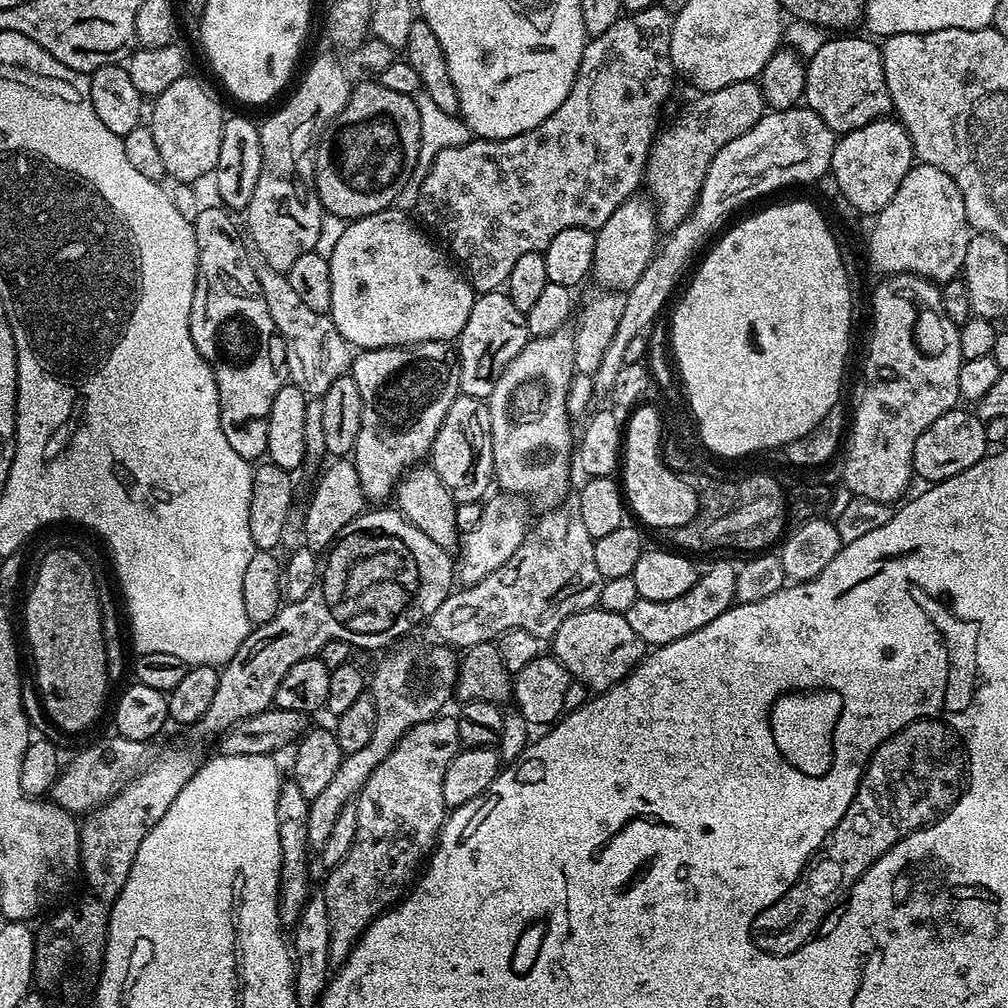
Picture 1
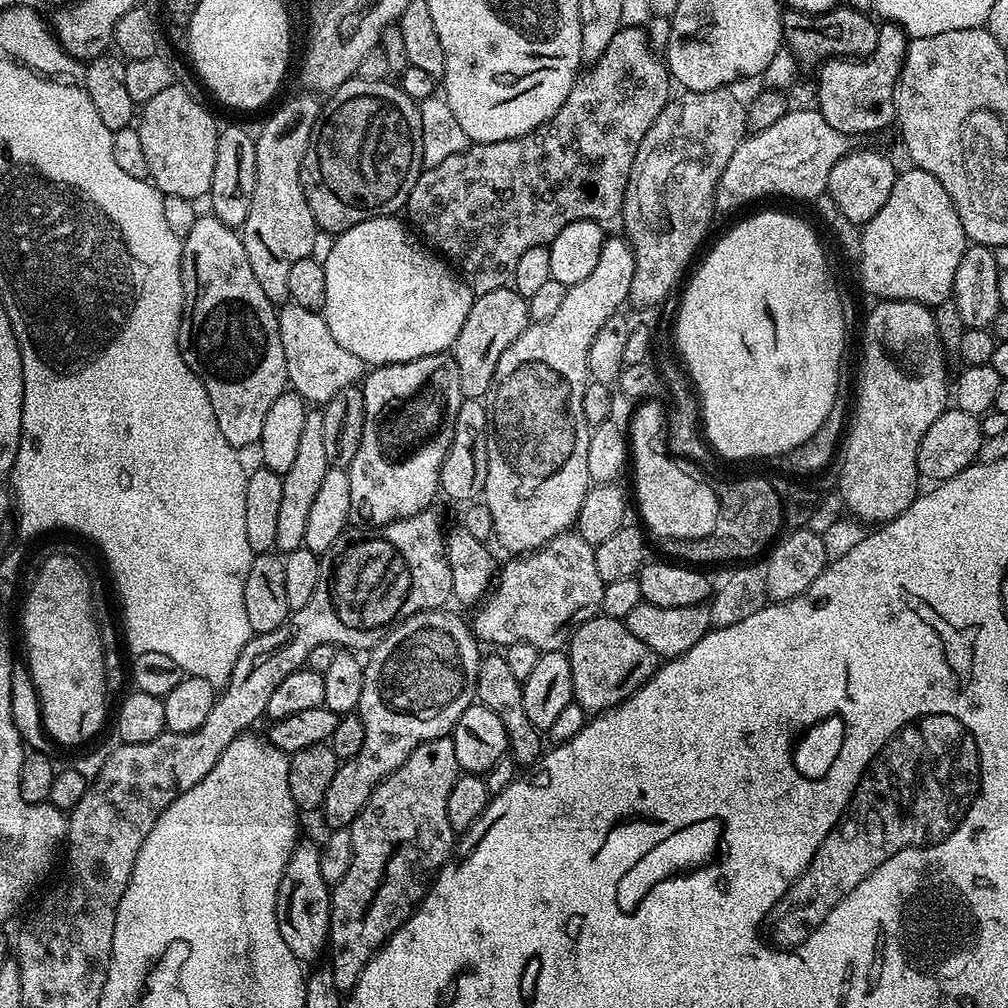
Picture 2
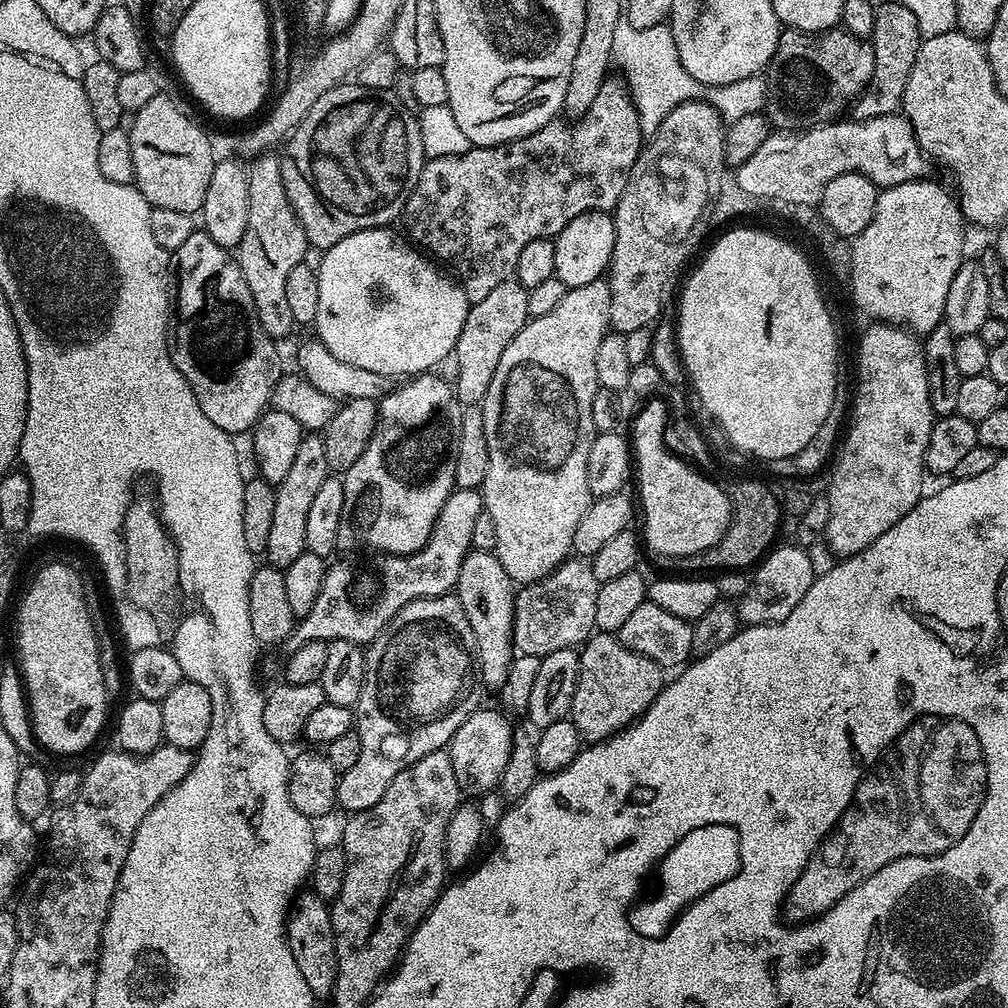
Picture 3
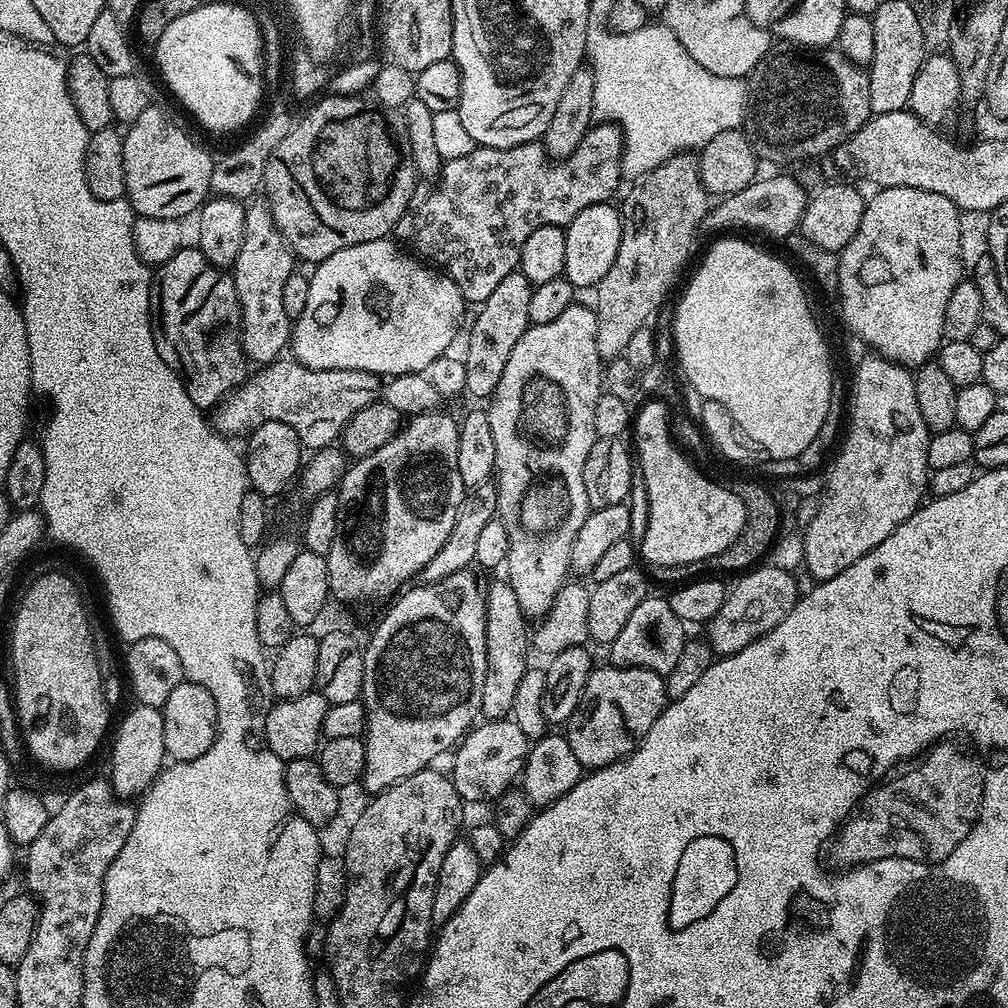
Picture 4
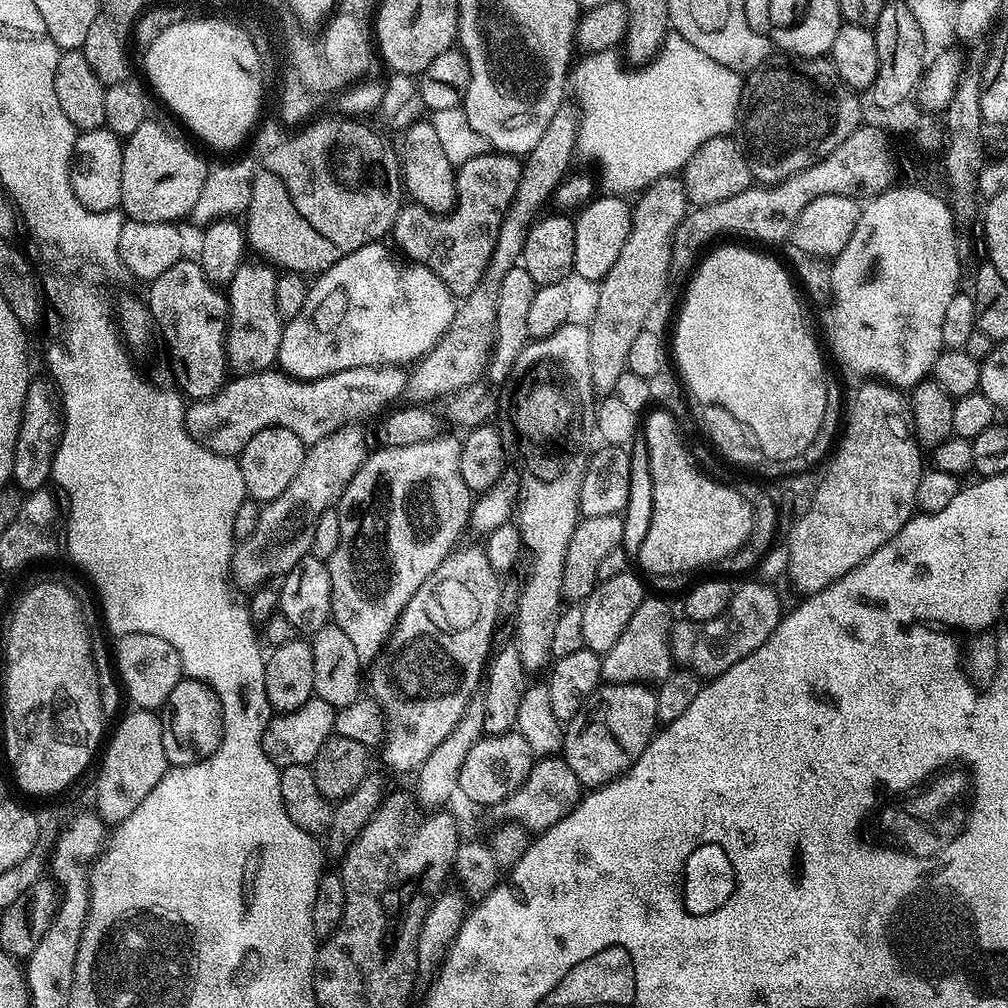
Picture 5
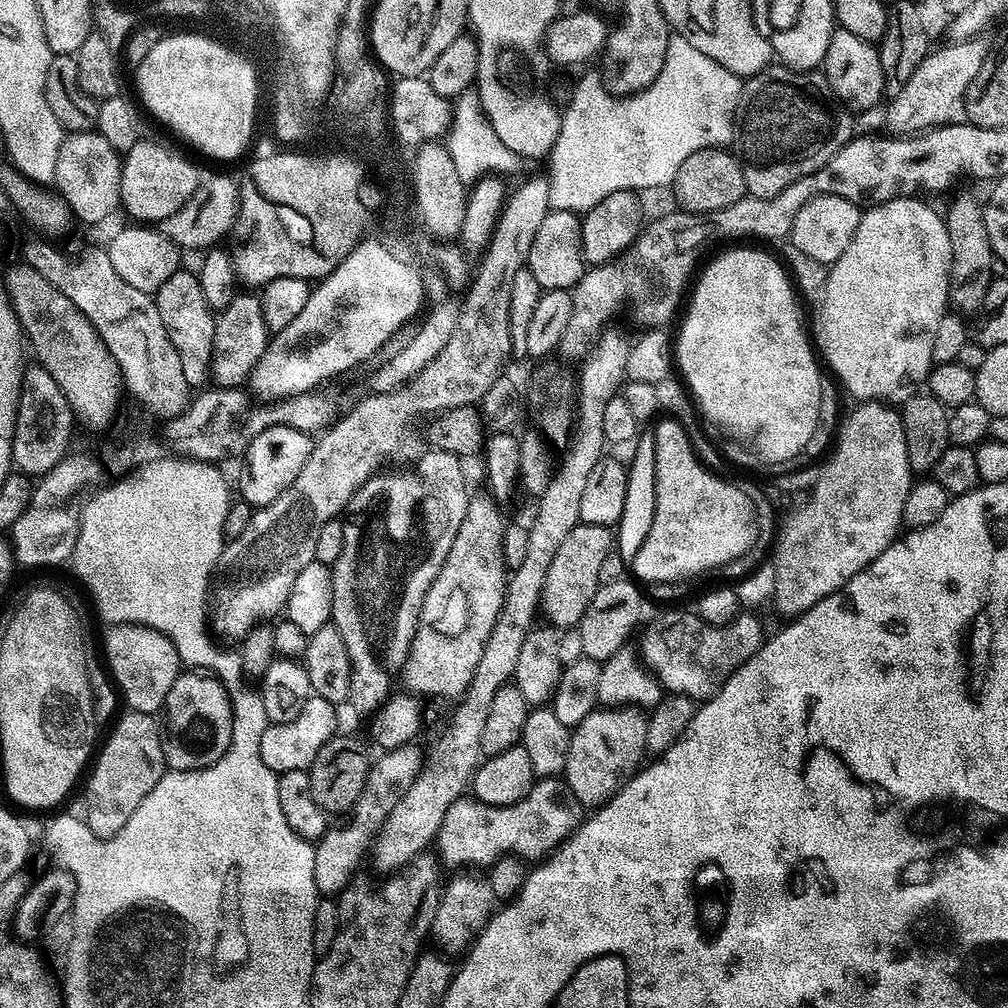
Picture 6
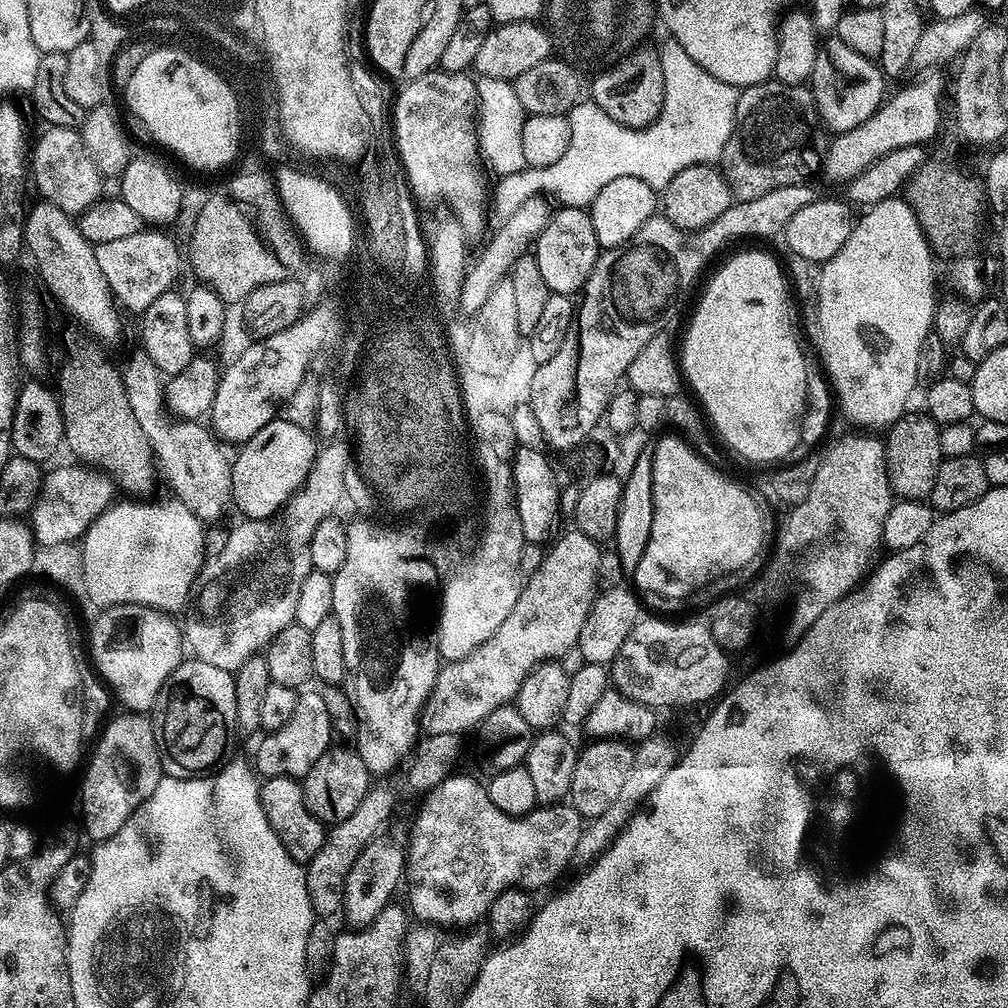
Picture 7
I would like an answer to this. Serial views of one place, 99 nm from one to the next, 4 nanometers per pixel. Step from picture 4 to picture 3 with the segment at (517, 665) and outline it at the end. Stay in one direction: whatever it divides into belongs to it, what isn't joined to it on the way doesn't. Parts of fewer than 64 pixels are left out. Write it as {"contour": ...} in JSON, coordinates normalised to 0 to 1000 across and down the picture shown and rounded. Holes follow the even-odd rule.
{"contour":[[[491,547],[465,548],[458,558],[458,565],[454,565],[450,590],[462,609],[462,617],[466,617],[474,649],[476,675],[484,685],[499,684],[502,671],[506,669],[510,650],[508,622],[513,586],[513,580],[506,573],[506,569],[498,565],[498,558],[494,558]]]}

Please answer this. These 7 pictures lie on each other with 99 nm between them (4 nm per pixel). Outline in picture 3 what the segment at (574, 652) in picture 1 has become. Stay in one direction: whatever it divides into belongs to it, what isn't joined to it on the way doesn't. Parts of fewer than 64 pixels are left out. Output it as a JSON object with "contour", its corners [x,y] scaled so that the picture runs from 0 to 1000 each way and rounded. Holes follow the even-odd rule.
{"contour":[[[592,626],[583,632],[574,644],[575,668],[573,669],[573,681],[569,685],[569,696],[565,713],[567,719],[573,724],[576,735],[590,736],[603,734],[610,730],[630,714],[653,692],[661,678],[661,665],[653,657],[625,645],[610,630]]]}

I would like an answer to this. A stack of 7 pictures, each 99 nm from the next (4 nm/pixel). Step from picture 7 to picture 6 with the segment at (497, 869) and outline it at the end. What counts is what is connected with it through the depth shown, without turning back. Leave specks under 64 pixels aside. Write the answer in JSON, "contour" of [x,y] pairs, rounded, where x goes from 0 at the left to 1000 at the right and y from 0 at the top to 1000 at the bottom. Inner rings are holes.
{"contour":[[[536,772],[526,788],[506,800],[486,800],[471,792],[451,794],[442,804],[442,812],[433,828],[438,858],[450,863],[487,862],[500,849],[512,849],[521,855],[536,855],[548,848],[580,813],[579,799],[569,792],[556,772]]]}

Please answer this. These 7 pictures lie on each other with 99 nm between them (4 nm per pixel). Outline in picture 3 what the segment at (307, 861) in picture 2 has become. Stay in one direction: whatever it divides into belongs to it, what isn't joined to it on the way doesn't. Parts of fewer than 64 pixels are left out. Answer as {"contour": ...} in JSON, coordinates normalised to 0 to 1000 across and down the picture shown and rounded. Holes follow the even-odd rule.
{"contour":[[[310,883],[299,884],[291,892],[291,899],[283,912],[283,917],[289,946],[292,947],[292,954],[295,955],[304,978],[308,980],[313,991],[324,991],[334,972],[333,932],[330,929],[328,902],[324,894]]]}

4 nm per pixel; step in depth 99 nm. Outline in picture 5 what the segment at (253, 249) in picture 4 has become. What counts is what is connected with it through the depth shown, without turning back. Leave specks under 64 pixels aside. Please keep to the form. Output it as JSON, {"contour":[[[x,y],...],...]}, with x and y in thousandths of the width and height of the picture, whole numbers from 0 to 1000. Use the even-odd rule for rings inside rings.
{"contour":[[[262,260],[253,261],[239,262],[236,272],[232,272],[232,276],[224,284],[226,332],[222,347],[226,351],[226,364],[234,373],[267,368],[275,360],[274,352],[282,330],[282,321],[272,300],[275,267]]]}

